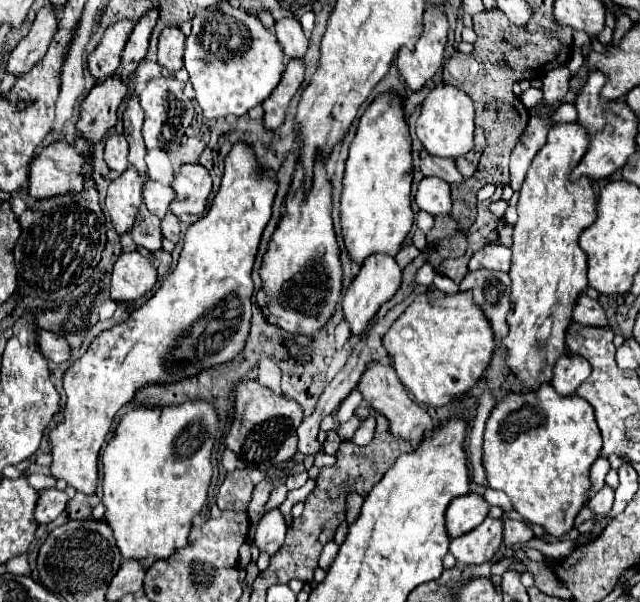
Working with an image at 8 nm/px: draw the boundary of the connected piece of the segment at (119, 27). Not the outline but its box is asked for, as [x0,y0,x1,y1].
[89,19,133,79]

